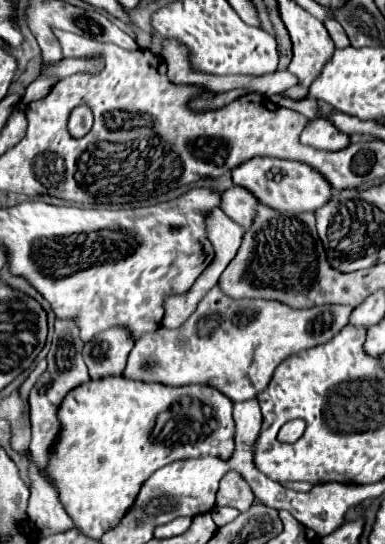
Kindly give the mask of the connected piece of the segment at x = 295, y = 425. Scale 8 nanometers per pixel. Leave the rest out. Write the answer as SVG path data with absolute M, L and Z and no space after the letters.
M291 420L279 430L279 440L281 442L295 442L303 432L305 432L305 422L303 420Z

